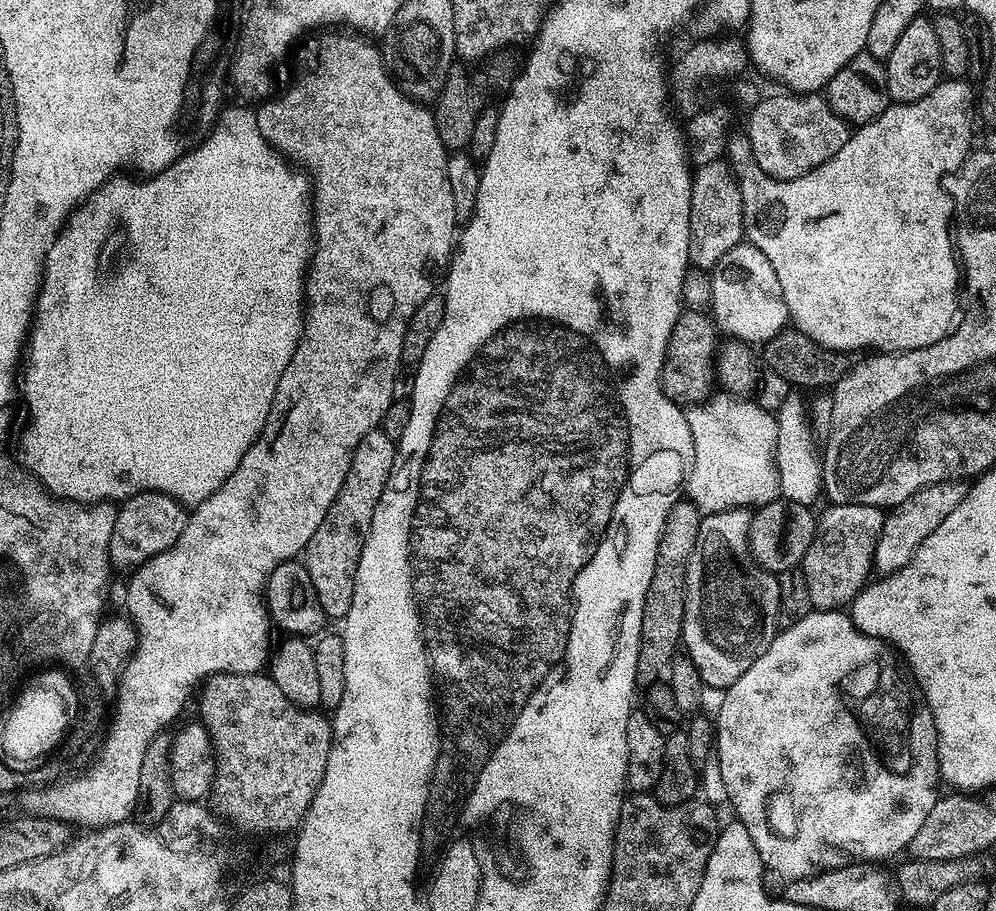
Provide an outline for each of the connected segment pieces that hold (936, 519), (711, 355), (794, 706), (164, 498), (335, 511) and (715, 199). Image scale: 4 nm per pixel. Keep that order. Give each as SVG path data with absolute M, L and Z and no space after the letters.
M959 483L935 484L918 490L906 502L891 509L884 517L882 534L878 538L878 546L872 559L875 571L881 572L881 577L888 578L902 570L910 562L910 558L914 558L918 546L922 546L922 542L926 542L926 538L930 538L930 534L934 534L934 530L942 526L946 514L950 514L950 510L954 510L954 506L962 502L964 494L965 489Z
M681 311L670 334L664 370L660 375L660 385L668 400L681 406L697 406L704 404L713 395L712 380L714 384L718 372L716 336L718 337L718 328L707 311Z
M814 610L806 614L798 622L781 627L776 636L766 646L766 650L723 693L724 701L720 704L720 717L715 717L716 743L714 745L714 760L720 763L720 780L724 783L724 792L728 795L728 800L732 803L732 808L736 811L735 819L750 830L750 838L754 838L754 846L760 855L760 861L764 864L769 873L777 872L788 880L801 880L803 876L813 875L817 870L827 870L838 868L842 863L840 852L844 852L843 859L848 862L884 862L887 856L896 856L900 851L907 849L911 845L914 834L922 830L922 822L930 815L930 810L934 810L938 799L936 783L941 783L940 763L936 757L936 727L934 718L928 708L920 708L916 712L916 780L899 780L888 776L888 772L880 772L876 768L872 756L868 756L868 751L864 748L864 740L860 740L860 732L856 732L856 724L848 720L848 695L844 693L844 679L848 676L848 668L856 664L856 660L868 660L874 650L875 636L862 634L852 624L852 617L847 611L837 610L834 612L822 612Z
M143 492L131 496L119 505L114 534L110 534L108 543L108 559L113 565L127 570L135 570L150 558L162 554L162 550L170 550L174 542L178 542L182 532L186 530L189 513L185 505L161 492Z
M379 430L362 438L358 450L354 450L354 458L350 462L346 482L342 482L342 490L338 490L338 498L334 498L326 518L322 518L322 526L314 530L314 538L310 538L304 548L302 563L310 574L310 582L314 582L325 617L342 618L350 610L350 602L354 602L358 558L362 558L362 546L370 534L382 490L386 490L386 482L396 466L397 451L397 441L386 438L386 434Z
M727 159L706 162L695 169L690 194L690 254L691 267L715 268L718 261L730 254L734 246L745 239L744 202L740 183Z

